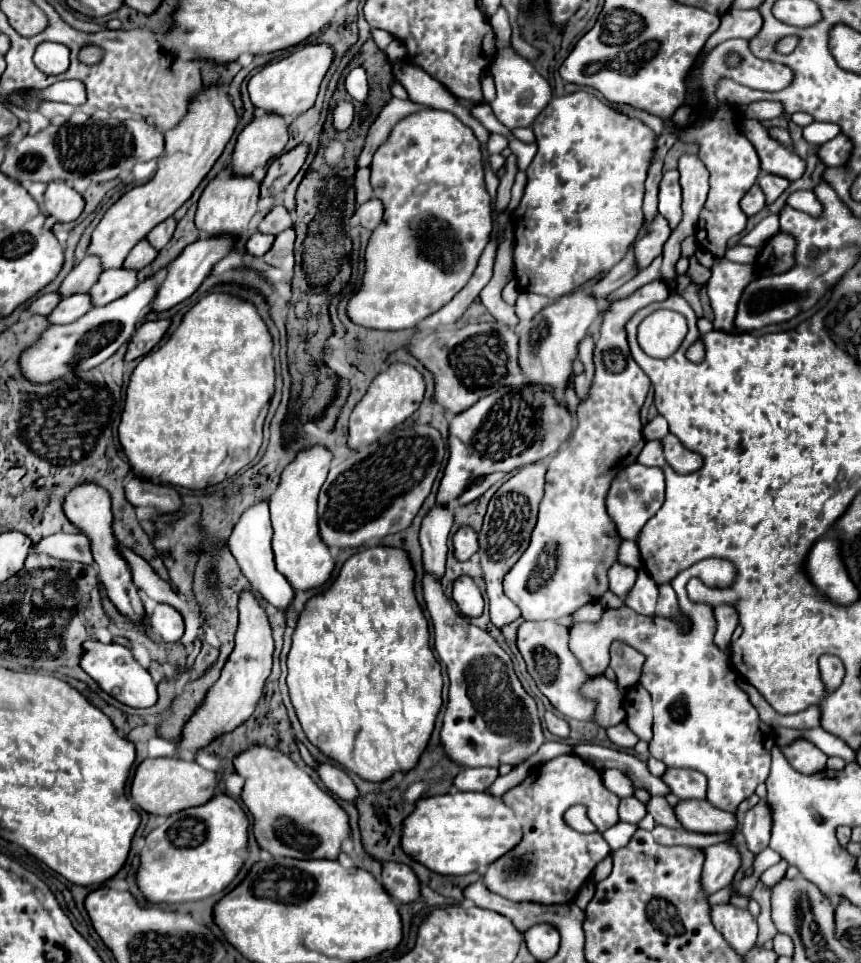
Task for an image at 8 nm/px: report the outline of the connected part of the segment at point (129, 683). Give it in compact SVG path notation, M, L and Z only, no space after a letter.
M87 640L87 652L83 654L81 668L115 700L131 708L149 708L157 702L157 686L151 674L133 658L131 650L119 644L101 644L99 640Z

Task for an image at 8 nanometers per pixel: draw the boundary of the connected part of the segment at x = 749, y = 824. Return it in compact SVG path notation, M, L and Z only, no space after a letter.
M759 800L759 804L755 804L741 820L741 834L745 836L747 848L753 854L757 854L769 846L771 826L773 826L771 806L767 804L767 800Z

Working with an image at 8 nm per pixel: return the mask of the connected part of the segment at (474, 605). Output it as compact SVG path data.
M461 576L453 584L453 600L459 606L461 614L477 618L483 612L483 596L469 576Z

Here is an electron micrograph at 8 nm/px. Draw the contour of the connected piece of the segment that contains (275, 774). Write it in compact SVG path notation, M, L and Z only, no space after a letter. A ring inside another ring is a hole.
M249 748L233 764L237 774L245 778L243 802L253 814L253 834L263 850L297 860L337 860L351 828L345 810L333 796L321 790L305 772L295 770L283 752L271 748Z

